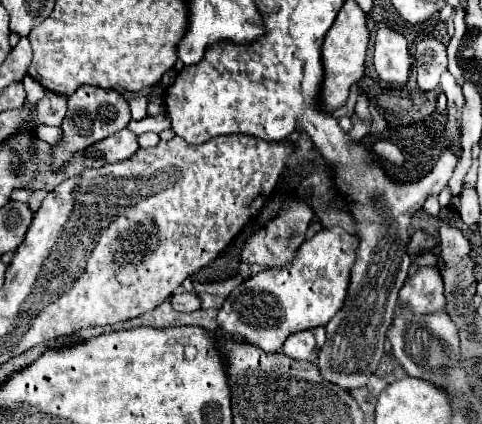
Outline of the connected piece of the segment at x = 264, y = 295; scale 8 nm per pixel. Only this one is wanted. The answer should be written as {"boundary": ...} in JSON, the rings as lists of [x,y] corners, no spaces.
{"boundary":[[[342,227],[318,231],[300,247],[290,267],[282,271],[264,269],[246,279],[244,291],[238,291],[238,295],[230,293],[218,313],[218,325],[268,353],[278,353],[292,333],[326,325],[342,307],[350,283],[350,267],[356,259],[356,247],[358,239]]]}

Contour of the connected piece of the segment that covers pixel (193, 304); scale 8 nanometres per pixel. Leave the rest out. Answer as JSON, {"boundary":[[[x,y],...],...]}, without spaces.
{"boundary":[[[176,293],[172,295],[172,307],[176,311],[184,311],[184,313],[192,313],[200,309],[200,297],[196,293]]]}

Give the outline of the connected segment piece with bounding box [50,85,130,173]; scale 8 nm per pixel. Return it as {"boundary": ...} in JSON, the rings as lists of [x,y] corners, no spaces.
{"boundary":[[[80,87],[74,95],[68,97],[68,113],[66,119],[62,121],[62,137],[58,143],[52,145],[52,171],[58,173],[66,161],[70,161],[78,151],[84,151],[86,147],[98,143],[100,139],[106,139],[114,135],[116,131],[124,129],[130,123],[130,109],[126,99],[112,91],[112,89],[102,89],[102,87]]]}

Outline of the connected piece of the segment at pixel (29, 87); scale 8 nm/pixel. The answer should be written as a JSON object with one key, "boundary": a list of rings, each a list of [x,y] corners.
{"boundary":[[[24,77],[24,87],[26,87],[26,93],[28,93],[28,97],[26,97],[26,103],[30,103],[30,105],[34,105],[38,99],[42,99],[42,95],[46,93],[46,89],[44,87],[40,87],[40,83],[36,83],[32,77]]]}

